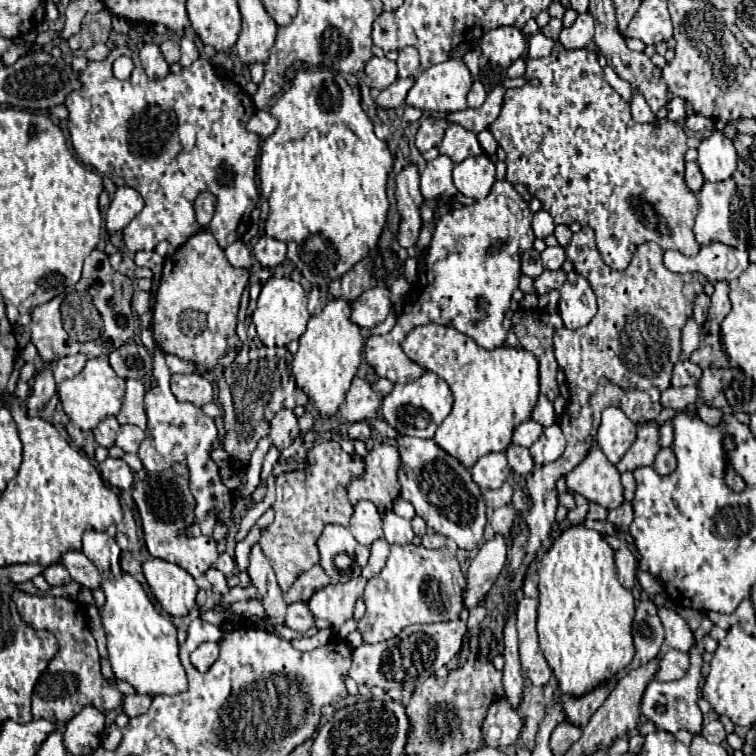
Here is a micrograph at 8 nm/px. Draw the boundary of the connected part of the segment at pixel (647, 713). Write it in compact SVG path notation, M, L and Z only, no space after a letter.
M704 615L700 627L694 631L694 645L688 651L688 655L690 655L690 669L688 669L686 677L682 677L680 681L674 681L674 683L652 681L646 687L644 699L642 699L642 715L648 721L652 721L658 729L664 729L668 733L674 733L678 729L688 729L690 733L700 733L700 727L702 727L702 711L696 705L696 701L698 701L698 681L702 679L702 675L700 675L700 669L702 669L702 653L704 653L702 639L704 639L704 635L708 635L710 629L712 629L712 623Z

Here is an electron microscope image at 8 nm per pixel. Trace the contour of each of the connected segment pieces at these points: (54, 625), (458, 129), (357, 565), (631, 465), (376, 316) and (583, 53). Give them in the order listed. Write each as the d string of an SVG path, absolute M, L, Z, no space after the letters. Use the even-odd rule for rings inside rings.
M14 589L12 599L14 599L22 619L30 627L46 629L46 631L54 633L60 643L60 651L48 663L46 671L40 675L40 679L34 687L34 695L32 695L34 719L50 719L62 729L62 725L66 725L86 705L92 705L102 713L118 709L118 705L122 705L124 695L114 685L108 685L100 673L100 655L96 649L96 641L86 625L84 611L70 599L64 599L64 597L56 599L52 595L40 597L40 595L24 593L20 589Z
M452 123L446 129L446 135L444 135L438 151L442 155L450 157L454 163L460 163L460 161L464 161L468 157L484 153L478 139L476 139L476 135L472 131L468 131L468 129L464 129L458 123Z
M326 525L324 527L324 531L322 531L320 539L318 539L318 551L320 551L320 565L336 581L348 581L348 579L360 575L362 567L368 561L368 553L370 553L370 549L360 545L352 537L352 533L342 525ZM340 553L346 553L352 559L352 567L350 567L348 573L340 571L334 565L334 557L340 555Z
M646 421L644 425L638 427L638 431L640 431L640 435L636 437L634 445L628 449L624 459L616 465L616 469L620 473L634 471L636 467L642 467L642 465L652 465L656 453L660 451L660 445L658 445L660 431L658 431L656 421Z
M374 287L364 291L356 301L352 301L352 315L350 321L358 327L372 329L374 325L380 325L392 309L390 303L390 291L386 287Z
M556 43L556 47L552 49L552 53L548 57L526 61L524 77L526 79L536 77L540 83L538 85L526 83L524 87L518 87L518 89L506 89L502 111L500 111L498 119L488 127L490 133L494 135L494 139L498 141L498 145L506 151L506 167L508 167L506 179L514 185L516 183L526 185L528 191L542 201L544 211L548 211L552 215L556 225L560 225L560 223L570 225L574 221L578 221L580 225L590 225L596 231L596 243L598 243L598 251L602 255L602 261L606 265L610 265L612 269L624 271L628 267L636 247L640 243L646 243L646 241L656 241L662 249L676 249L676 251L680 251L688 257L696 255L700 251L700 245L694 239L692 227L694 227L694 217L698 213L698 199L696 199L694 193L690 193L690 189L684 183L684 153L688 149L686 147L688 137L686 137L684 129L678 123L670 121L670 119L656 119L654 123L646 123L646 125L634 123L634 119L630 115L630 105L608 85L608 81L604 79L604 71L598 63L598 53L592 51L592 49L572 49L572 51L568 51L560 43Z

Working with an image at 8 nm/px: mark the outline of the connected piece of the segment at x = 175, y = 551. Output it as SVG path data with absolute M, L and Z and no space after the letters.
M168 469L158 477L150 477L150 479L144 477L142 481L138 481L134 485L132 497L134 497L140 517L142 517L144 539L146 539L146 547L148 547L150 555L180 565L194 579L204 575L210 569L210 565L218 559L216 541L212 537L180 537L178 535L178 529L182 525L194 521L196 501L188 489L188 477L176 475L174 469Z

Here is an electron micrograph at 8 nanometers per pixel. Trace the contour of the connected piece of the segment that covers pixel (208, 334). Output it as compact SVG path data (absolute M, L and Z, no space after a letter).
M200 193L200 197L196 197L196 219L202 229L164 259L152 319L158 347L164 353L192 361L200 373L212 371L220 357L242 347L242 341L236 335L236 315L242 291L248 285L248 269L232 267L212 233L206 229L214 215L214 205L216 197L212 197L212 193Z

